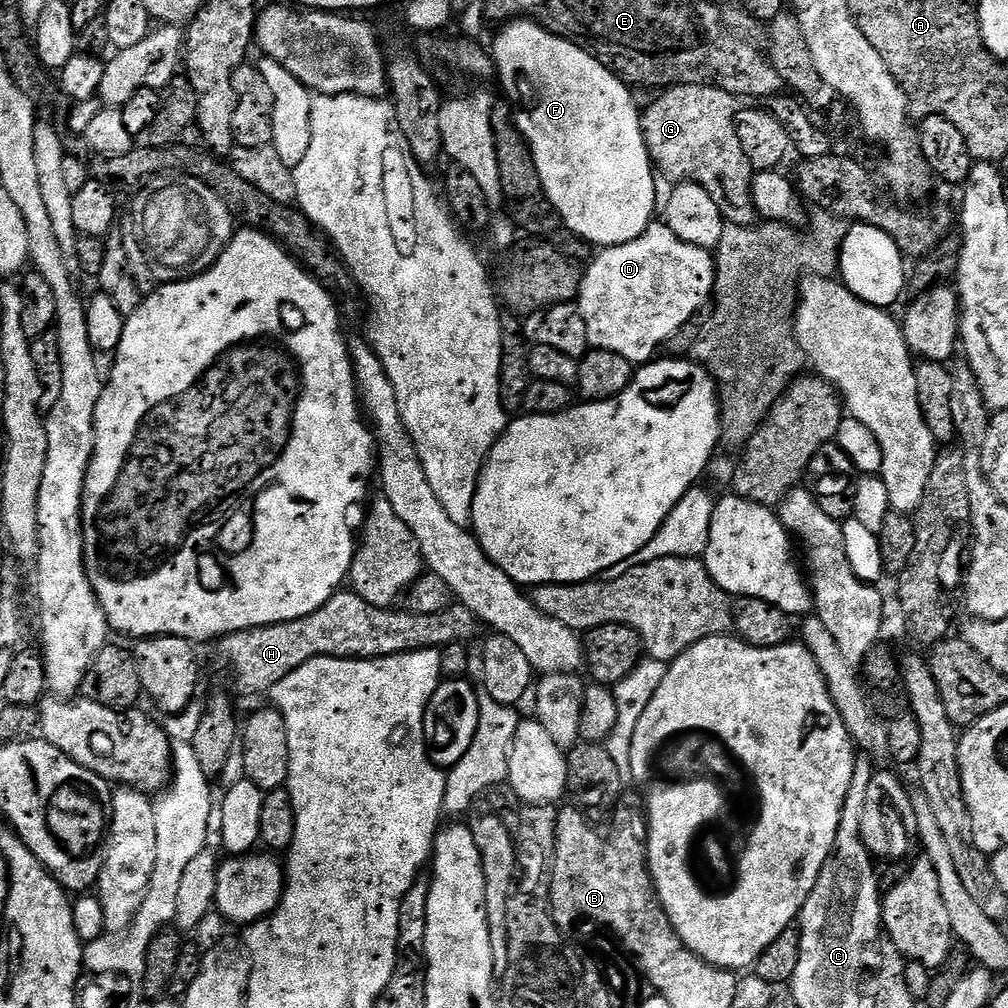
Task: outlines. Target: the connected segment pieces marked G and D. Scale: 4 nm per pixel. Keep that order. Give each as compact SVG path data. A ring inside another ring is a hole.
M673 84L642 112L640 125L653 165L673 182L701 184L730 224L757 223L752 197L754 170L736 133L737 97L710 84Z
M653 222L648 225L647 230L638 238L634 238L625 244L615 244L613 248L606 248L597 251L596 261L594 259L587 265L584 272L584 280L580 283L580 295L578 297L578 307L582 318L586 318L586 334L588 343L592 348L610 350L614 354L622 354L634 366L643 366L657 355L656 347L667 345L669 338L684 325L685 322L698 310L698 306L709 303L716 286L716 262L713 253L706 248L699 248L691 245L690 242L683 241L674 230L668 228L664 222Z

